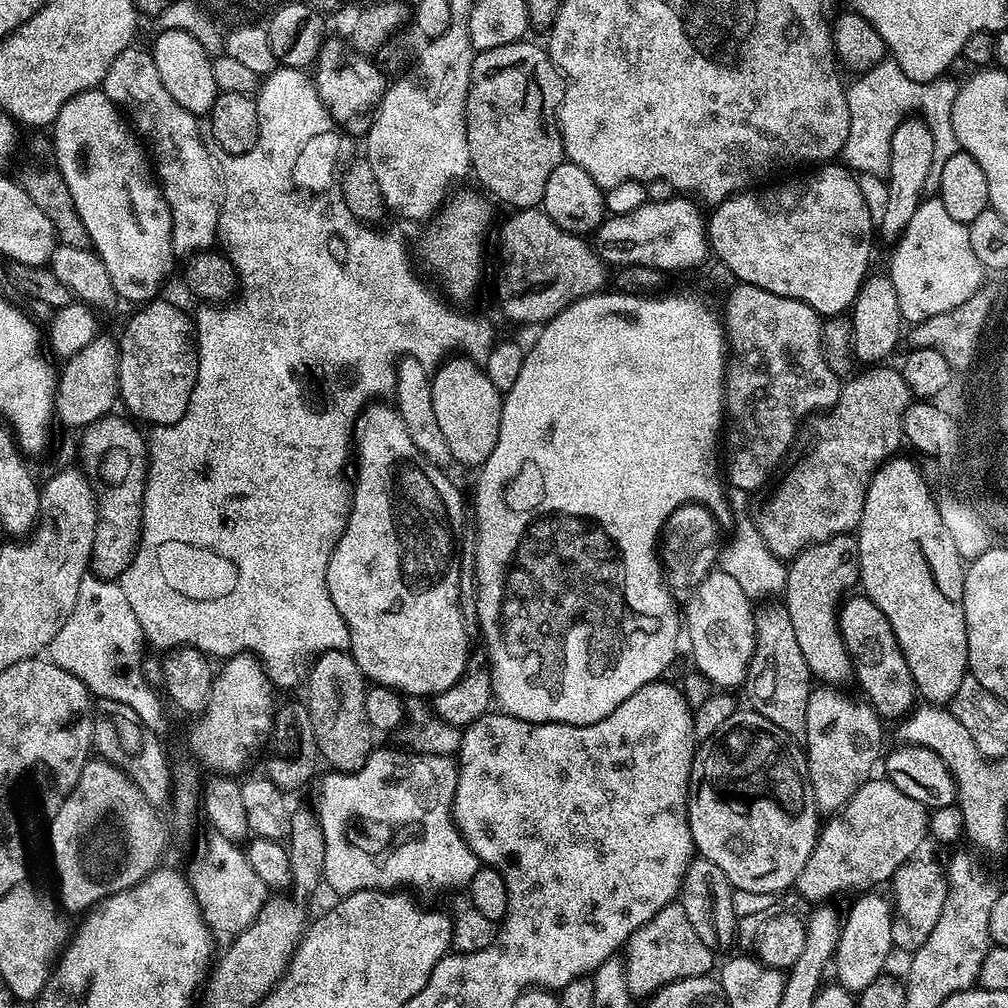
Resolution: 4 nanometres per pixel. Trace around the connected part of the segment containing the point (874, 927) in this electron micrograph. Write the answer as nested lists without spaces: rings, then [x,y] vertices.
[[[864,894],[860,901],[849,910],[848,916],[843,917],[840,930],[840,941],[836,947],[834,957],[834,972],[839,987],[845,988],[848,992],[858,994],[874,982],[885,971],[884,963],[888,955],[894,952],[892,943],[892,917],[894,909],[887,899],[876,894]]]

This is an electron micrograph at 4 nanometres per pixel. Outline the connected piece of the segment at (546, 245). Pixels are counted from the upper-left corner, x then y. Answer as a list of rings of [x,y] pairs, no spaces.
[[[539,207],[521,208],[511,213],[512,217],[500,232],[500,256],[504,265],[500,268],[500,308],[512,320],[520,324],[543,325],[553,320],[562,310],[587,296],[603,293],[606,265],[600,253],[583,235],[564,232]]]

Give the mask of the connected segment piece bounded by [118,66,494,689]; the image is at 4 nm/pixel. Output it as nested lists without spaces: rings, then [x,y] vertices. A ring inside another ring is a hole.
[[[276,67],[269,76],[263,77],[255,102],[258,110],[258,142],[254,142],[254,150],[246,150],[246,154],[237,156],[226,154],[226,150],[221,148],[216,148],[214,152],[222,185],[218,244],[236,271],[240,304],[228,302],[223,306],[200,306],[194,312],[198,345],[196,353],[200,359],[198,378],[194,382],[186,414],[182,414],[178,422],[151,429],[152,438],[150,434],[147,441],[144,509],[140,512],[140,542],[132,559],[127,561],[118,583],[142,626],[142,634],[152,648],[171,650],[179,646],[191,646],[212,658],[251,654],[262,661],[268,679],[280,689],[295,686],[295,668],[299,666],[300,660],[307,656],[315,657],[321,652],[347,652],[350,648],[348,627],[342,614],[338,614],[338,606],[334,606],[330,590],[324,583],[326,566],[344,527],[348,525],[350,480],[344,477],[344,467],[350,464],[350,449],[354,444],[354,429],[360,413],[373,402],[379,401],[379,396],[391,397],[395,393],[396,365],[404,357],[413,356],[430,370],[443,364],[453,354],[482,366],[490,358],[494,337],[486,321],[475,320],[472,316],[463,316],[447,308],[452,306],[420,285],[419,278],[408,265],[404,240],[399,243],[386,242],[382,238],[382,231],[373,232],[368,224],[356,228],[356,224],[348,220],[348,212],[340,212],[340,208],[332,208],[336,216],[320,216],[320,212],[324,212],[324,196],[328,196],[324,188],[332,184],[332,180],[328,180],[328,172],[332,172],[332,156],[336,156],[336,132],[332,132],[334,124],[328,124],[332,115],[327,112],[316,92],[313,77],[305,69]],[[292,152],[300,152],[300,160],[296,160],[296,164],[292,164]],[[292,516],[300,516],[304,523],[300,532],[292,525]]]

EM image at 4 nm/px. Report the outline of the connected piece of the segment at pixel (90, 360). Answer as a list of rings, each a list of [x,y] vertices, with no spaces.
[[[105,334],[96,335],[88,345],[82,346],[77,353],[67,357],[63,361],[64,369],[61,367],[58,372],[58,393],[56,395],[55,415],[64,424],[76,430],[83,429],[85,425],[102,419],[109,415],[112,408],[118,404],[118,393],[120,390],[120,345],[115,339],[112,340]]]

